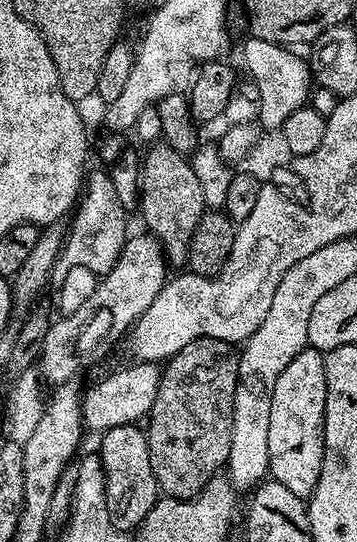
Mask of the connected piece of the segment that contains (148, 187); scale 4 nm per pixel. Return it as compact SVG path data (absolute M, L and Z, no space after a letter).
M154 143L149 146L150 149L147 153L144 153L144 156L140 161L140 210L142 209L142 221L147 225L145 227L148 230L148 233L155 238L162 245L162 250L165 253L165 258L167 262L171 266L174 265L182 265L185 266L187 264L188 258L190 256L190 240L192 239L192 235L196 231L196 223L200 221L203 213L207 212L207 206L204 199L204 194L200 189L199 180L196 179L196 174L193 170L191 162L187 160L186 157L182 158L180 154L177 153L176 150L170 146L170 143L164 143L168 145L162 145L163 143Z

